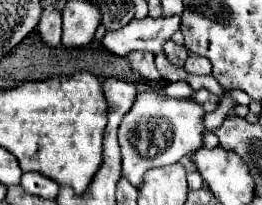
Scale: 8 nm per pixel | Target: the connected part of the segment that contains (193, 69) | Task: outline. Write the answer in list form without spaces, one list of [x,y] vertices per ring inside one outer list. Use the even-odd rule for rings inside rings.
[[[189,54],[187,62],[185,62],[185,72],[189,74],[211,74],[211,64],[205,56],[197,56],[197,54]]]

